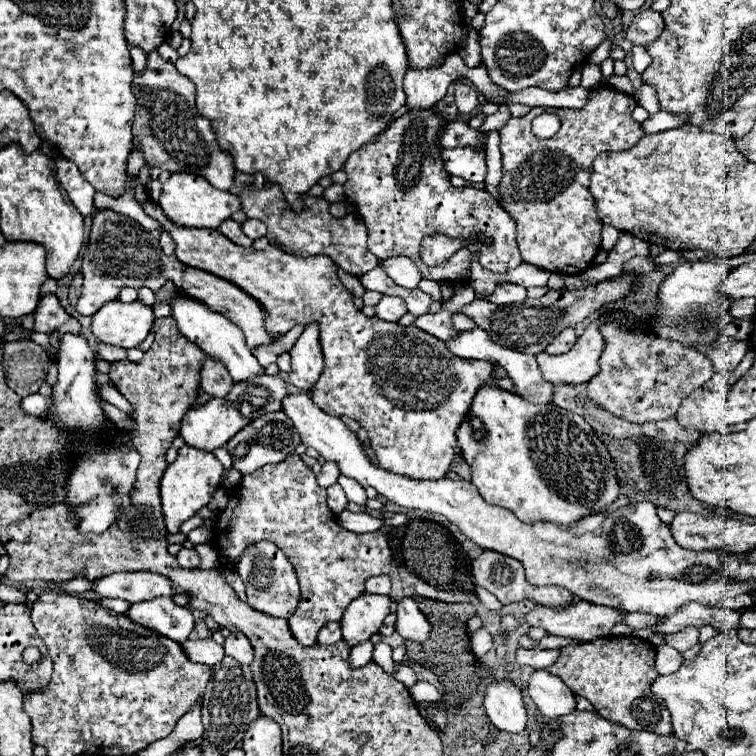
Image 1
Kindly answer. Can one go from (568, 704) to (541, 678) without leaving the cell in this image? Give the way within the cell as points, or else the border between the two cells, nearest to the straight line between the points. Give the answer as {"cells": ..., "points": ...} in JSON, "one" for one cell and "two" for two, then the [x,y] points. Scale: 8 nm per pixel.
{"cells":"one","points":[[555,694]]}

